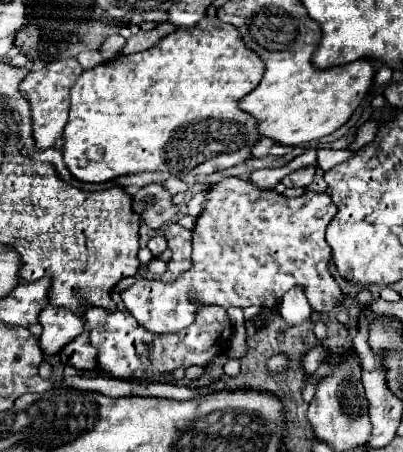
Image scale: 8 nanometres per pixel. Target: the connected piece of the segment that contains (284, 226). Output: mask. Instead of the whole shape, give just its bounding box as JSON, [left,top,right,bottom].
[122,178,344,334]

